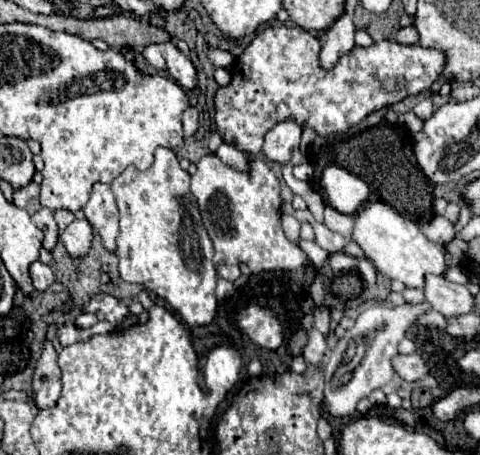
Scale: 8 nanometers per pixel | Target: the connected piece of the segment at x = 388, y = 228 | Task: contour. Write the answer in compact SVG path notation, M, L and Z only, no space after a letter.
M367 201L353 215L353 241L365 251L365 257L389 279L399 279L407 287L423 287L427 273L443 273L443 253L431 243L415 221L401 217L391 205L383 201Z

